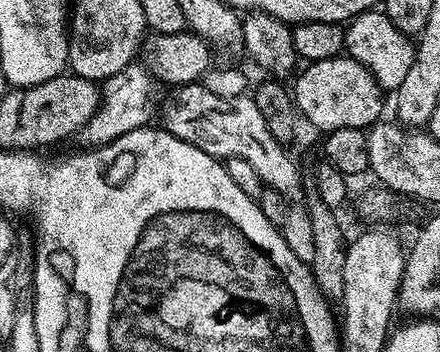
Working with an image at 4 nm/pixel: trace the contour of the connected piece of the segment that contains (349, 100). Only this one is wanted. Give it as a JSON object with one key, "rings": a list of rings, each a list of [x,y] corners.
{"rings":[[[331,57],[315,63],[307,62],[297,75],[298,80],[292,86],[294,106],[300,112],[301,118],[303,115],[321,133],[349,127],[369,129],[383,118],[382,86],[374,80],[373,73],[355,59]]]}

